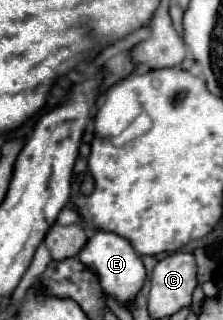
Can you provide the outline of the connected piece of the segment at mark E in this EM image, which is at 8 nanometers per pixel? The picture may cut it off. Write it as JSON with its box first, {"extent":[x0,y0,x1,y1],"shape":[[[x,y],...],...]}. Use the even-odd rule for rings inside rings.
{"extent":[77,231,145,303],"shape":[[[105,231],[93,233],[77,257],[99,277],[103,291],[107,295],[115,297],[119,303],[133,301],[135,295],[139,293],[139,289],[143,287],[145,267],[143,267],[141,257],[135,253],[135,249],[129,245],[129,241],[125,241],[123,237],[117,237],[115,233],[105,233]]]}

